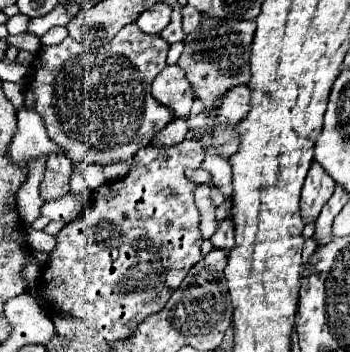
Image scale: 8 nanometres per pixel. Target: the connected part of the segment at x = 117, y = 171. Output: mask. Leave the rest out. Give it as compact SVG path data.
M119 163L119 165L107 165L103 168L103 173L107 181L115 181L119 177L123 177L129 171L127 163Z

